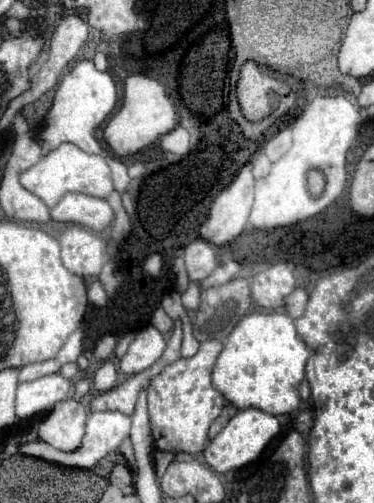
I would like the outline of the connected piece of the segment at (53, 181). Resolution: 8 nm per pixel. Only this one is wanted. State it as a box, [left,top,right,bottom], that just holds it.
[21,144,113,208]

